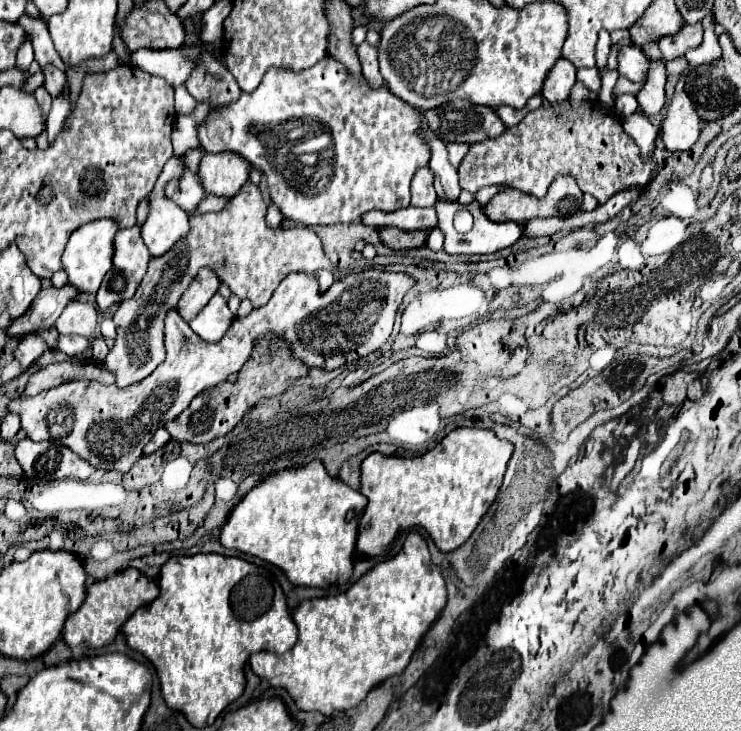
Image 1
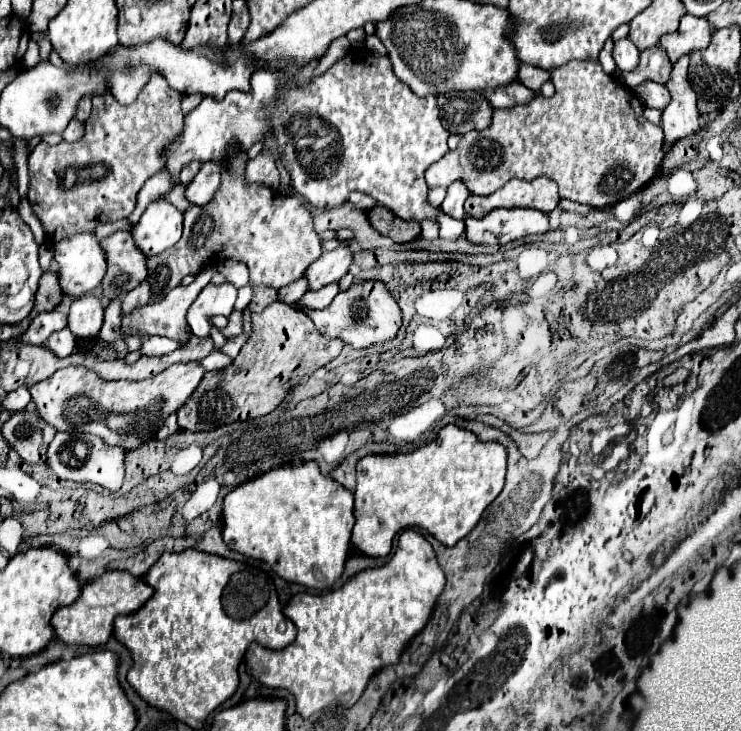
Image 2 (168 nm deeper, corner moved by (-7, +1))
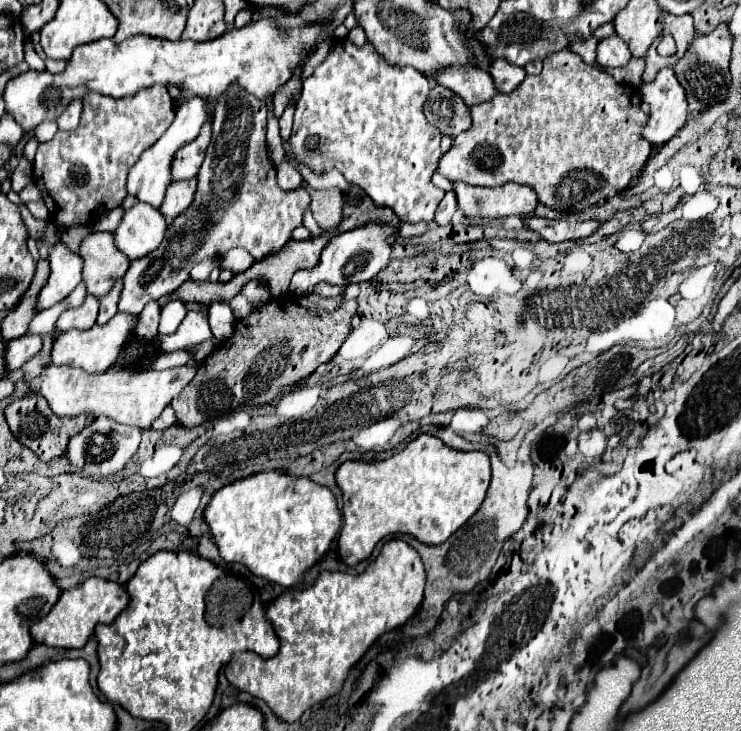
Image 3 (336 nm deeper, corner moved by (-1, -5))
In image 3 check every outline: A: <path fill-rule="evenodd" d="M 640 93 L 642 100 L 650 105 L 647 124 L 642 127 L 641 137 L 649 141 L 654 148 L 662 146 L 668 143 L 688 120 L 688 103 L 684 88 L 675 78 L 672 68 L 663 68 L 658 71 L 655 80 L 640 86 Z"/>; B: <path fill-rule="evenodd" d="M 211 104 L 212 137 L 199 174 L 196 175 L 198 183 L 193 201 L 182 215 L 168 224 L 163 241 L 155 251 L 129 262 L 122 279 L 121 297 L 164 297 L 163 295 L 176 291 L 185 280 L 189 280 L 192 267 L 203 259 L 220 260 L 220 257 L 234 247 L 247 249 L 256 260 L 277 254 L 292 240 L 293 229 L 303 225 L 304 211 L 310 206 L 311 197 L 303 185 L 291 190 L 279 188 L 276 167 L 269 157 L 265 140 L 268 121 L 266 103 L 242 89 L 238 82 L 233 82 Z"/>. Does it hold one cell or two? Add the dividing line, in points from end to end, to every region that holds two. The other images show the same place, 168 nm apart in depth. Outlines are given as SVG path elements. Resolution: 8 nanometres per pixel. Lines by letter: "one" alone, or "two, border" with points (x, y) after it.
A: one
B: one

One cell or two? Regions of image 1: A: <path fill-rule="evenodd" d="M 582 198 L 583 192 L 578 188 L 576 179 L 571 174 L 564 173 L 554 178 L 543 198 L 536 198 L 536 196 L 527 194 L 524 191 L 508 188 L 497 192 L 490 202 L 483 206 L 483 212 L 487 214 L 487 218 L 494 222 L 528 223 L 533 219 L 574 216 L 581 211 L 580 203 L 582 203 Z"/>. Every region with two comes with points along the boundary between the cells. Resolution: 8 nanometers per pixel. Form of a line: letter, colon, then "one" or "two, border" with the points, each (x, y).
A: one

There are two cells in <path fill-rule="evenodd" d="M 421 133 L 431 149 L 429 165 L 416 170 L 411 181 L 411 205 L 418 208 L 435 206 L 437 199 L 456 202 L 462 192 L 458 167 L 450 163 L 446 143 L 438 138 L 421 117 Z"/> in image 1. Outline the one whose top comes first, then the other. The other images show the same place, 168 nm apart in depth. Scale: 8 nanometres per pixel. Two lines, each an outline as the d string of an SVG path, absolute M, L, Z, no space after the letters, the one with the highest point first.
M421 117L421 133L431 149L429 169L434 175L434 187L437 199L451 200L456 202L462 192L458 181L458 167L450 163L446 143L438 138L426 123L426 118Z
M429 165L416 170L411 181L411 205L418 208L435 206L437 192L434 187L434 175Z

